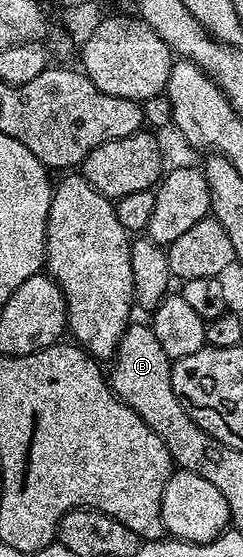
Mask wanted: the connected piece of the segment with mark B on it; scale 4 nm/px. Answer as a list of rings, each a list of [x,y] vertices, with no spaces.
[[[130,322],[117,345],[116,354],[111,359],[113,368],[108,368],[109,386],[119,399],[139,413],[143,421],[167,445],[169,455],[174,459],[175,453],[181,453],[181,445],[187,445],[189,439],[195,439],[195,431],[205,432],[183,409],[179,397],[175,397],[175,389],[171,385],[172,362],[163,353],[163,345],[159,345],[159,337],[155,337],[152,326],[148,322]]]

